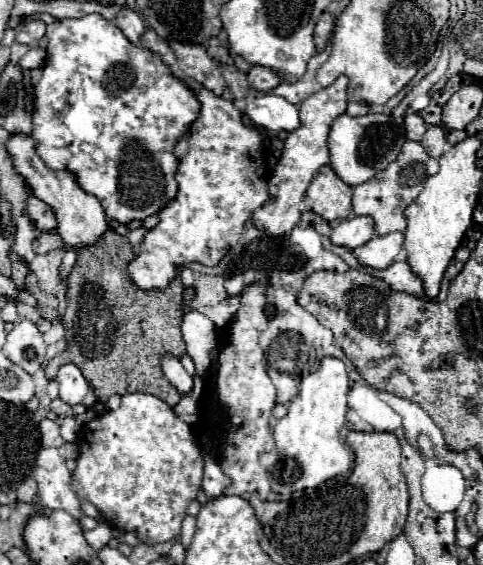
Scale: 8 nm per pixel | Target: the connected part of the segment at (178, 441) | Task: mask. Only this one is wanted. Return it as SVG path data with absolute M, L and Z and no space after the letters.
M146 393L124 395L122 405L116 411L96 415L84 425L78 449L80 457L72 475L72 489L82 501L96 505L106 517L108 525L122 531L136 531L140 541L148 545L164 543L180 535L186 509L202 489L204 455L190 425L186 425L180 417L174 417L174 411L162 399Z

